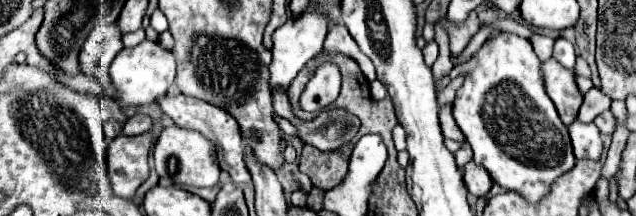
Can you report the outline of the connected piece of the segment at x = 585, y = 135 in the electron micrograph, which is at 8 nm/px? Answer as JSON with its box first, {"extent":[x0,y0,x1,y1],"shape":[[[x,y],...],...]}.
{"extent":[569,120,603,160],"shape":[[[575,120],[569,126],[569,134],[571,134],[575,158],[589,158],[589,160],[601,158],[603,142],[601,142],[601,134],[593,122],[583,124],[583,122]]]}

